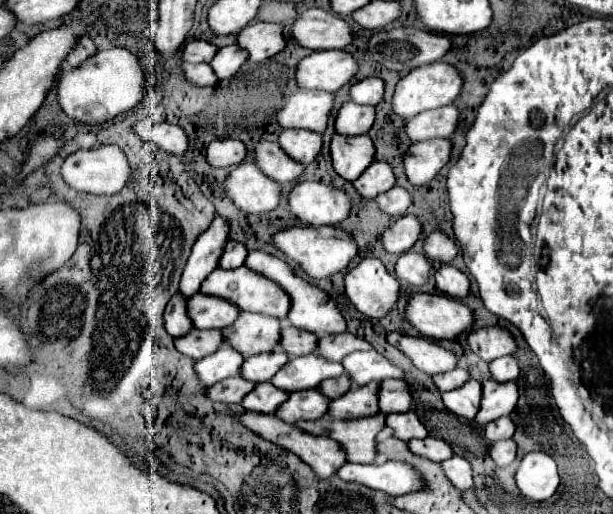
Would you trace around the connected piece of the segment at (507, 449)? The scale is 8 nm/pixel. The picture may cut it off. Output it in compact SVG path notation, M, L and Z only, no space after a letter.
M513 439L497 441L497 443L491 443L491 445L489 445L489 457L491 457L499 467L507 467L507 465L515 459L515 451L517 451L517 445L515 445Z

